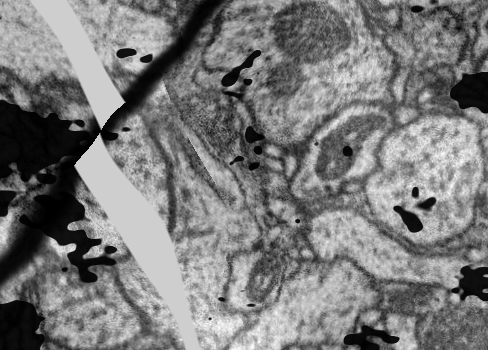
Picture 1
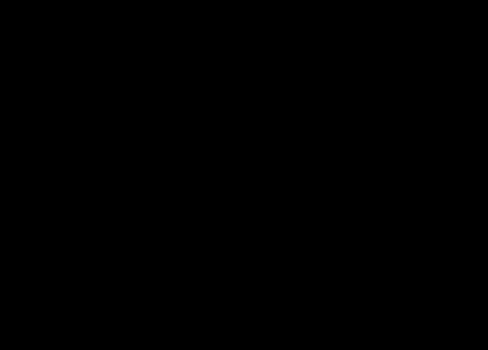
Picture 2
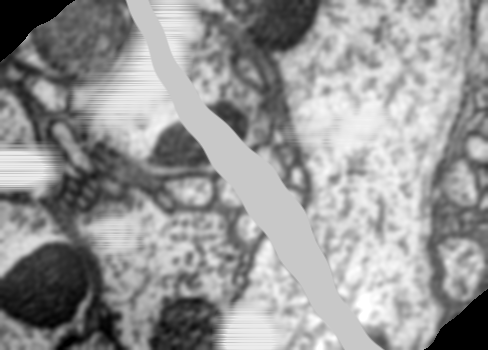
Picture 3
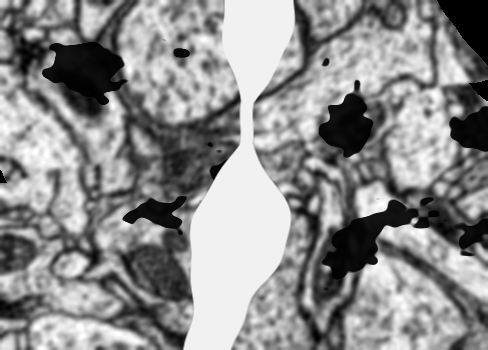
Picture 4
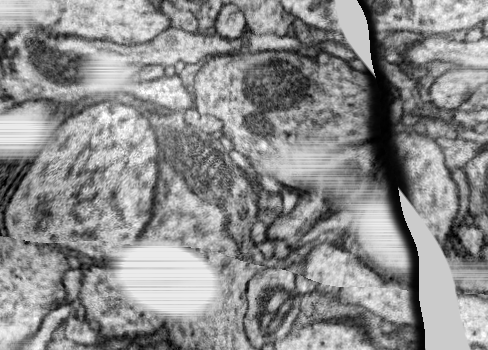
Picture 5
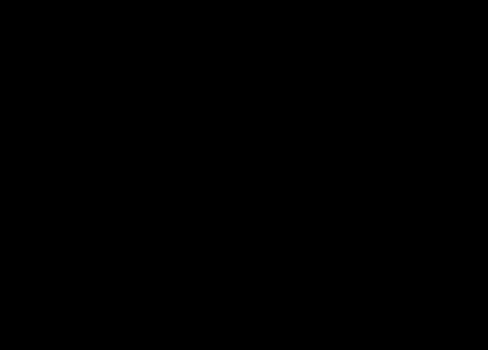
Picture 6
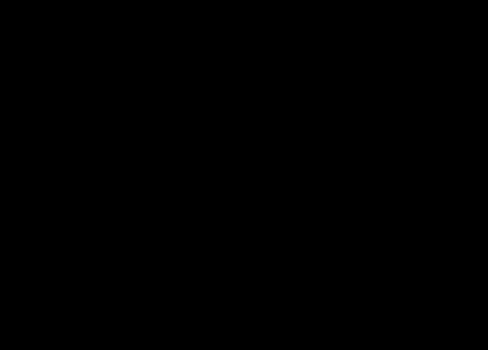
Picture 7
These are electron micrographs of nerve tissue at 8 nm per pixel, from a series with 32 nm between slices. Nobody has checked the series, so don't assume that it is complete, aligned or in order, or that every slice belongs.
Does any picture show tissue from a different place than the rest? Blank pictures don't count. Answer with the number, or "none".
3

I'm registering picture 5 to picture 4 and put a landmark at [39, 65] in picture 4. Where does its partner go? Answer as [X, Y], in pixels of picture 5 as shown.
[18, 54]

